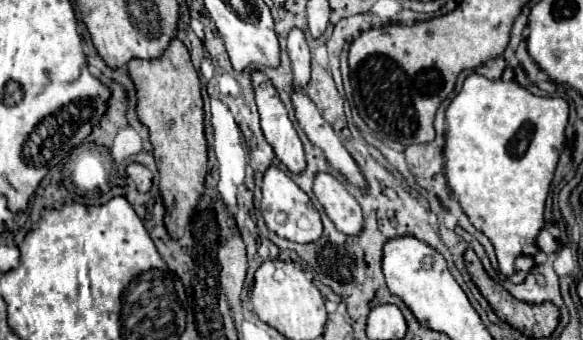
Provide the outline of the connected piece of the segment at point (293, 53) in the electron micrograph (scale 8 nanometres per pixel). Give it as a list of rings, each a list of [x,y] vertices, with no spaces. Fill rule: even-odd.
[[[292,29],[288,35],[288,55],[294,69],[294,79],[300,89],[304,89],[310,81],[310,51],[300,29]]]

